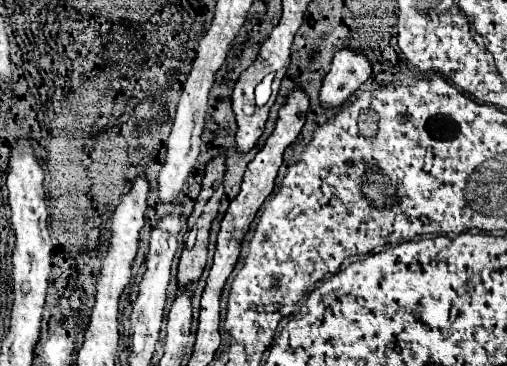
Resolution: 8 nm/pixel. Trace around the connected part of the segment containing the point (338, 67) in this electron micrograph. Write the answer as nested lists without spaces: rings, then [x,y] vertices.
[[[338,51],[320,89],[322,109],[338,109],[370,77],[370,61],[354,51]]]

